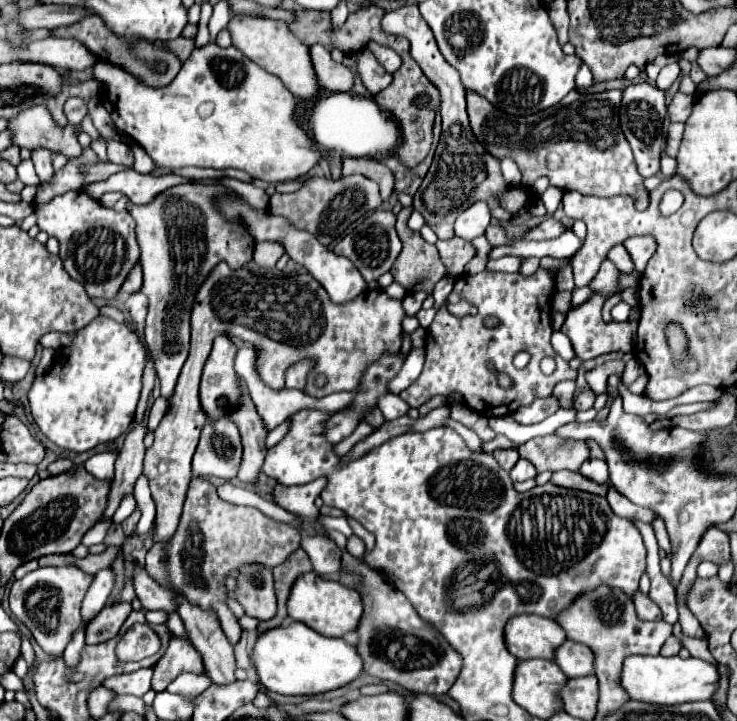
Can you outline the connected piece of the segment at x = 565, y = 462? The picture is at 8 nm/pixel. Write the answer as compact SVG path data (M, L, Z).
M554 434L532 438L526 444L518 446L518 452L522 458L530 460L538 472L578 470L582 462L590 456L586 442L562 440L562 438L556 438Z

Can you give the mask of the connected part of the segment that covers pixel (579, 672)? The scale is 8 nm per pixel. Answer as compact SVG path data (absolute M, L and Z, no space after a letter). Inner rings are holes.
M566 640L564 646L560 646L560 650L556 652L556 660L554 662L570 678L592 676L594 674L594 652L592 652L592 648L580 644L580 642Z

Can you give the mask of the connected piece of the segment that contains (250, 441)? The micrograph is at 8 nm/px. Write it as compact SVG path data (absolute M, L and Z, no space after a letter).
M240 378L240 388L244 390L244 402L242 402L240 410L236 410L236 414L228 414L228 418L238 424L240 434L242 434L242 446L244 446L244 462L240 466L238 480L246 482L246 484L256 484L264 458L266 458L266 452L268 452L268 448L266 448L268 428L264 426L264 420L256 412L256 406L254 406L242 378Z

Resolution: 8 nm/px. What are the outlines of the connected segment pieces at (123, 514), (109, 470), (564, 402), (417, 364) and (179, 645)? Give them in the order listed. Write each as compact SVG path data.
M126 494L126 496L122 498L122 502L120 502L116 514L114 514L114 522L120 524L124 518L128 518L128 516L134 512L134 508L136 508L136 500L134 500L134 496L132 496L132 494Z
M100 452L88 458L84 462L84 468L98 480L108 480L112 484L114 482L114 460L116 460L116 452Z
M566 380L566 382L560 382L552 394L558 398L560 408L570 410L572 402L574 402L574 392L576 392L576 384L572 380Z
M413 348L407 356L404 366L402 366L398 376L393 378L388 384L390 392L400 394L414 382L420 375L425 362L426 352L424 348Z
M172 636L166 654L154 666L152 690L162 692L182 672L204 672L202 658L186 640Z

